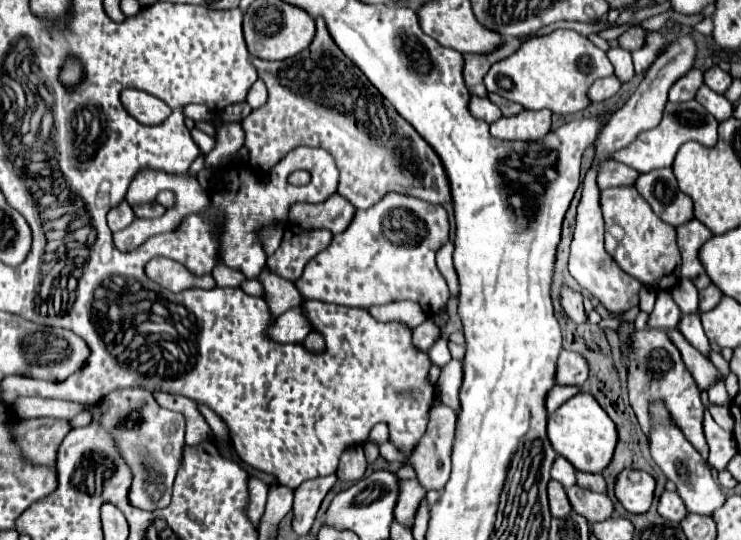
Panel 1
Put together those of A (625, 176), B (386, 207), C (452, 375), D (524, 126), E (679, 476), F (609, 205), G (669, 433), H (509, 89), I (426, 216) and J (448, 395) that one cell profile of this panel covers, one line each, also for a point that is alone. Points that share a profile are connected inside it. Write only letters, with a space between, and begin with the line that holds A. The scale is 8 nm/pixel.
A
B I
C J
D
E G
F
H

